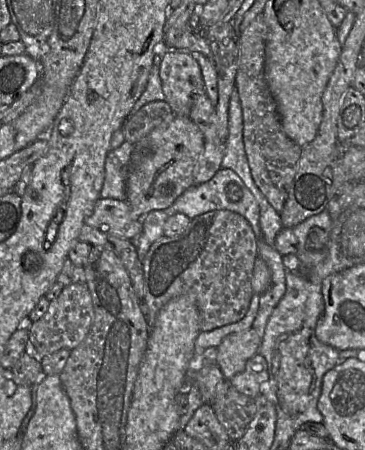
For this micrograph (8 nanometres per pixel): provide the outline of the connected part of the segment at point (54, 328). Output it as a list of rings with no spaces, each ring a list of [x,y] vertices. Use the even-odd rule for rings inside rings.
[[[71,283],[65,286],[60,295],[51,300],[46,313],[37,321],[28,323],[29,347],[40,361],[41,358],[61,349],[73,350],[79,346],[88,335],[94,318],[91,294],[86,283]]]

